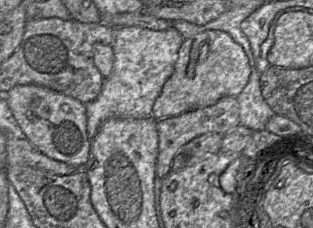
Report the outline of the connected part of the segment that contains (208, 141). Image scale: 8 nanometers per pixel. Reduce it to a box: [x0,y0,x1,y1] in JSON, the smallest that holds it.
[171,133,223,171]

